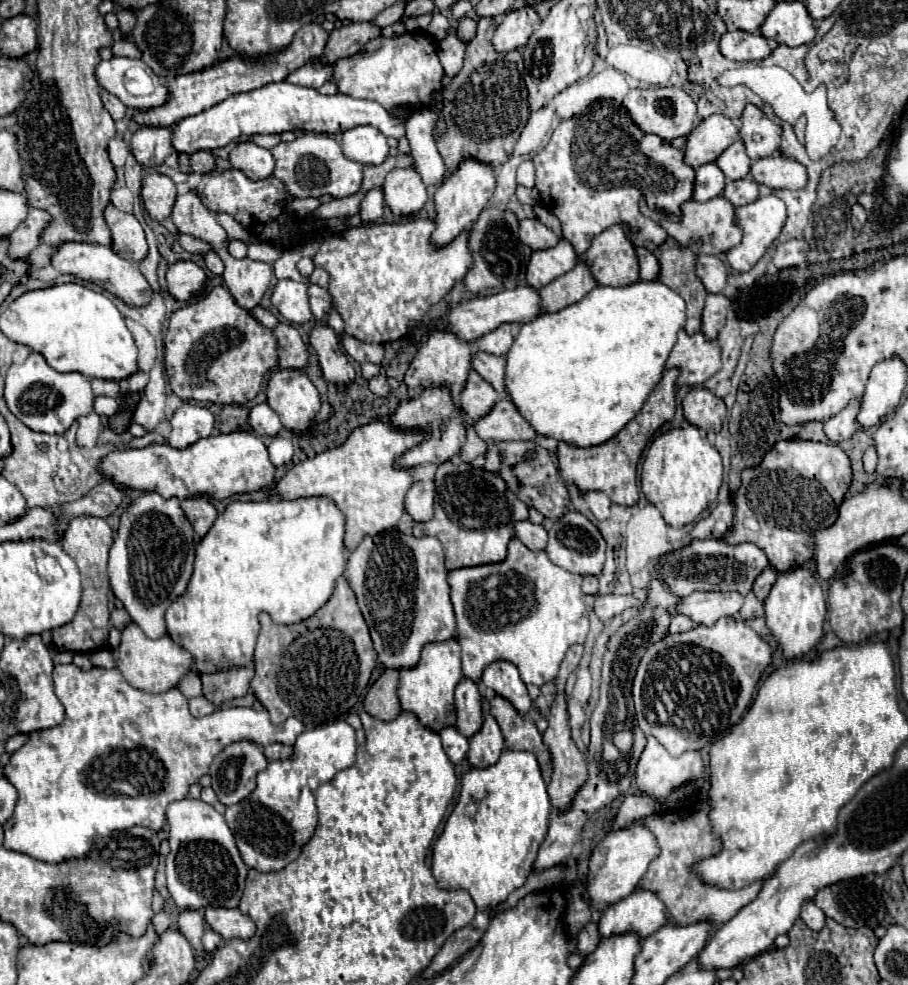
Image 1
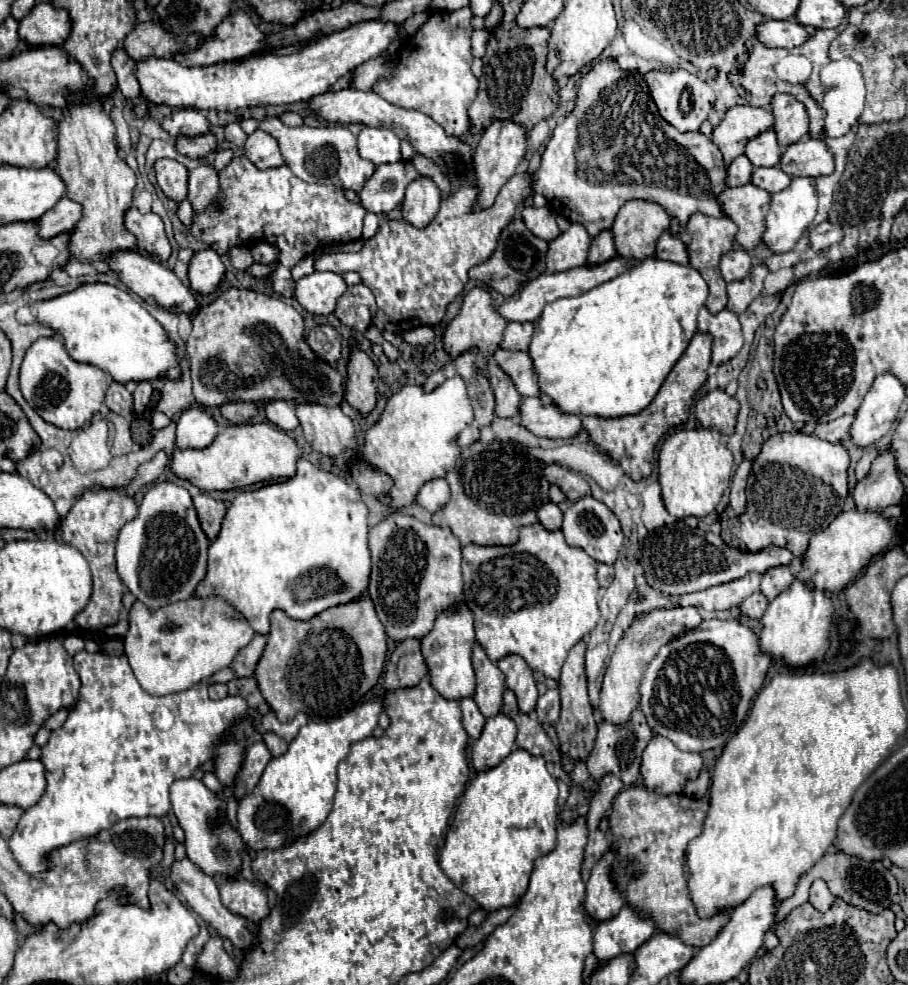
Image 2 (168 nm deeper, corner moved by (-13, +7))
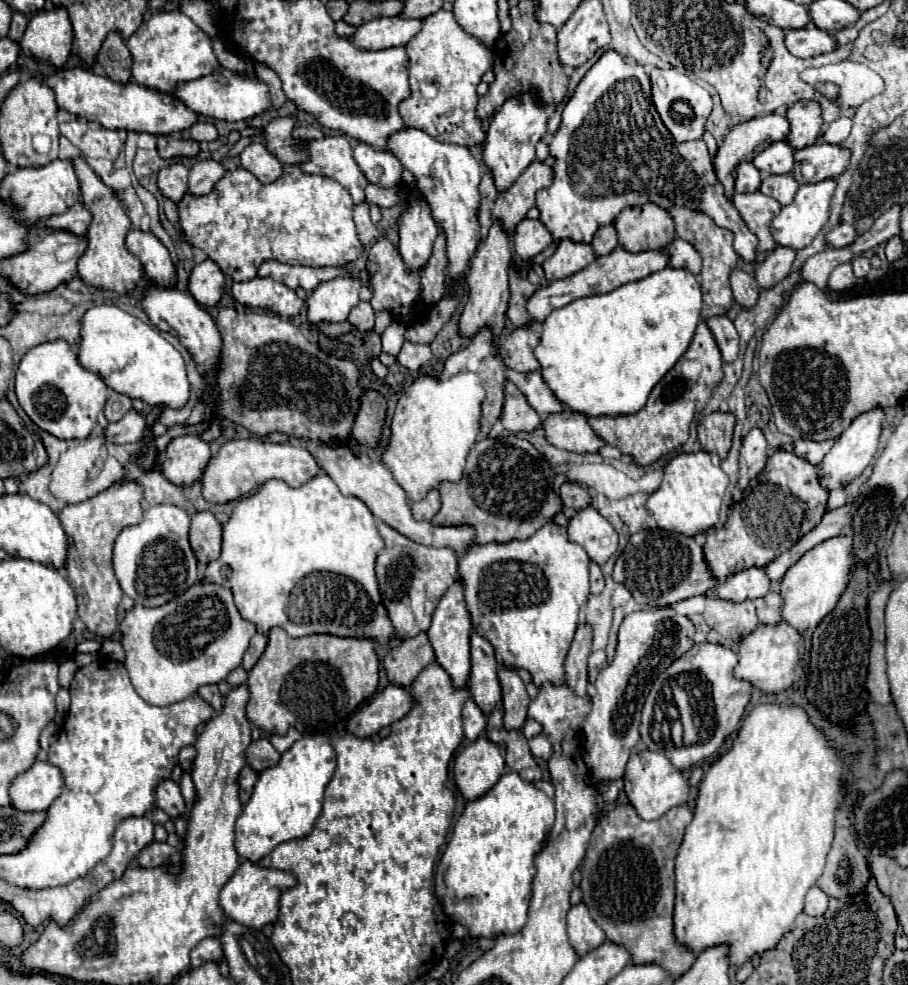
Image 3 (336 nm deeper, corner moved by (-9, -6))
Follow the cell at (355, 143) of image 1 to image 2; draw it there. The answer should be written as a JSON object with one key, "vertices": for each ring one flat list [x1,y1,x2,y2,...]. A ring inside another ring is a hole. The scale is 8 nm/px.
{"vertices":[[363,126,359,132,359,154,373,164,393,164,401,160,401,140,389,128]]}

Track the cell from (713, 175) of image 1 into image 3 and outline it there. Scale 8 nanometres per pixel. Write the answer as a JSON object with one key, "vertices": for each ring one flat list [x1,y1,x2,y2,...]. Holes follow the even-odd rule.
{"vertices":[[743,163,739,165,737,181,735,181,735,191,737,193,751,193,761,187,761,173,753,163]]}

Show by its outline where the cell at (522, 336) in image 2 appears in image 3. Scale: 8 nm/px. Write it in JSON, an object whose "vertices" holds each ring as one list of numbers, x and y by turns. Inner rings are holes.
{"vertices":[[531,327,515,329,501,343,501,353,507,357,507,367,519,373,533,373,539,369,539,361,533,351,539,345,539,335]]}

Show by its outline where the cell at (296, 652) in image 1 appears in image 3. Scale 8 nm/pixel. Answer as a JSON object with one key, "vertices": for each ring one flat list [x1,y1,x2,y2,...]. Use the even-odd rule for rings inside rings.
{"vertices":[[273,627,269,631,265,653,249,671,247,687,251,691,251,699,247,703,247,719,255,723,261,731,267,731,265,735,283,735,289,727,303,731,303,735,331,735,335,729,343,729,357,705,377,691,377,671,379,659,375,655,373,641,369,639,345,639,333,635,307,635,293,639,281,627]]}

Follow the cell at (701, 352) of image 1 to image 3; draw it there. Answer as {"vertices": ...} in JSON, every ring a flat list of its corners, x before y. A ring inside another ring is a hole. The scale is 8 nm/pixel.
{"vertices":[[717,315,717,317,709,317,707,325,715,335,715,341,717,341,719,349,721,349,723,361,725,363,735,361,737,353,739,353,739,335,735,331,733,321,727,315]]}

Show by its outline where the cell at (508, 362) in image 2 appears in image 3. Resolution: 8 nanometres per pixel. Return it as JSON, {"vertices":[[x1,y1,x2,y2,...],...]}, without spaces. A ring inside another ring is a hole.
{"vertices":[[509,369,507,379,511,383,515,383,519,389,523,389,523,395,527,397,527,401,531,401,531,407,539,415,551,415,551,413,559,413,559,411,567,409,553,395,553,391,547,387,547,383,543,381,539,371,535,371,535,373,515,373,513,369]]}

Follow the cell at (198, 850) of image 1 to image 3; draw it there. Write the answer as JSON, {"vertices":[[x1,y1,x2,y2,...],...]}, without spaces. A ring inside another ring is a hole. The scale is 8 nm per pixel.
{"vertices":[[173,779,161,781,153,789,153,793,155,793,155,805,161,807,171,819,175,819,177,815,183,815,185,813,185,801,181,797,179,785]]}

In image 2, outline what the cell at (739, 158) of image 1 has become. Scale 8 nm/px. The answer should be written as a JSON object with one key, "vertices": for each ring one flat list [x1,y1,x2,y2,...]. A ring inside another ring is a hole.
{"vertices":[[765,130,759,136,751,138,745,146,745,156,753,166,777,166,781,158,781,148,773,130]]}

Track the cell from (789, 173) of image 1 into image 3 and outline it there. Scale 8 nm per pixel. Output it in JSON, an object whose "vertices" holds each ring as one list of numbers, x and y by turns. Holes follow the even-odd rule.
{"vertices":[[815,143,813,147,799,149,795,153,795,179,803,183,801,163,811,163,815,167,815,175,811,181,823,181,823,177,839,177,849,167,851,151,831,143]]}

